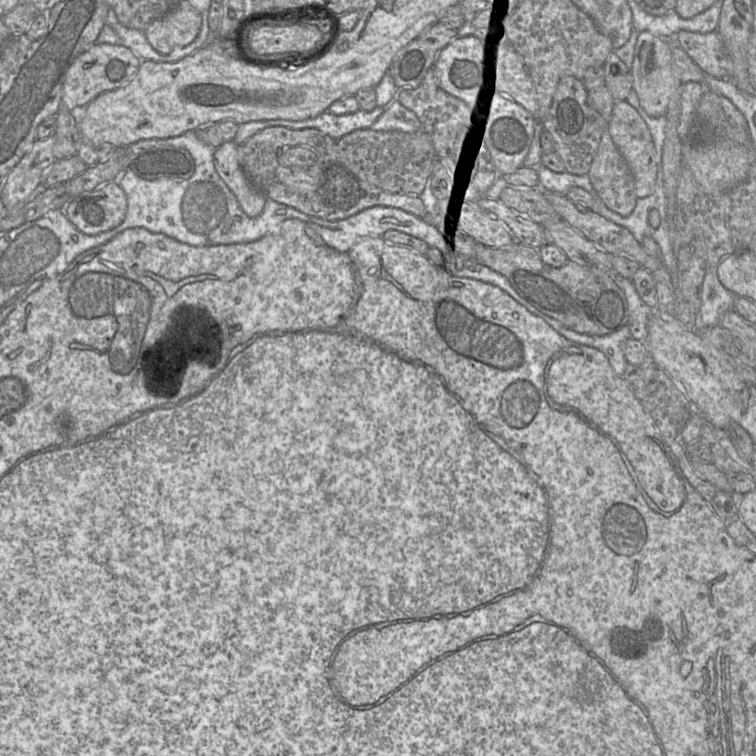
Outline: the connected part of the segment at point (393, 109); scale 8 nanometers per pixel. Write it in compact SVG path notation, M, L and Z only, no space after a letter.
M394 99L370 127L374 131L401 131L414 133L421 130L421 122L414 112Z

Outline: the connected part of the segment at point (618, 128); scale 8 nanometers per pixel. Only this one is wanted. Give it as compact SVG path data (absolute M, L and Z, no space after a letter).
M627 100L616 101L609 122L609 131L615 145L633 174L637 197L644 198L651 195L657 178L656 153L653 139L647 124Z

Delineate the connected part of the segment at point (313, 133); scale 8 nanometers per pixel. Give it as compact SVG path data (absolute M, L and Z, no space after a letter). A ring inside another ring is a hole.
M272 126L262 129L238 147L238 160L252 185L267 198L292 207L306 215L337 221L373 206L395 207L419 218L423 218L425 215L425 206L419 196L387 192L363 180L352 169L351 163L340 156L337 151L336 140L316 128L293 130L283 126ZM293 146L305 146L313 149L317 155L315 163L306 167L280 165L276 153Z

